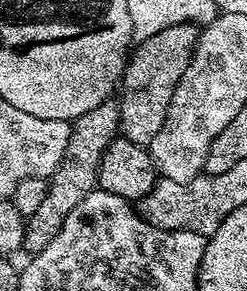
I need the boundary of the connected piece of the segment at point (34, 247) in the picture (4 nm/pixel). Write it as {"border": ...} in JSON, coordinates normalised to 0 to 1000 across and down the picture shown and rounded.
{"border":[[[441,340],[397,354],[381,381],[348,381],[312,416],[291,419],[283,450],[283,491],[267,491],[267,533],[251,560],[211,595],[194,622],[186,687],[97,763],[97,852],[113,876],[162,869],[186,849],[235,794],[251,794],[251,766],[267,766],[267,739],[348,684],[397,643],[397,588],[413,560],[413,533],[429,505],[470,474],[486,454],[486,364],[466,344]]]}

